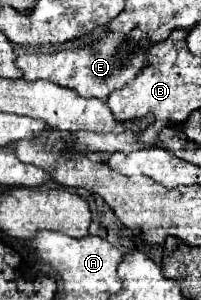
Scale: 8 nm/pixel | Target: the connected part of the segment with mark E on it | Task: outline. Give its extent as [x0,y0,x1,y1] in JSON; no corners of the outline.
[16,30,150,100]

